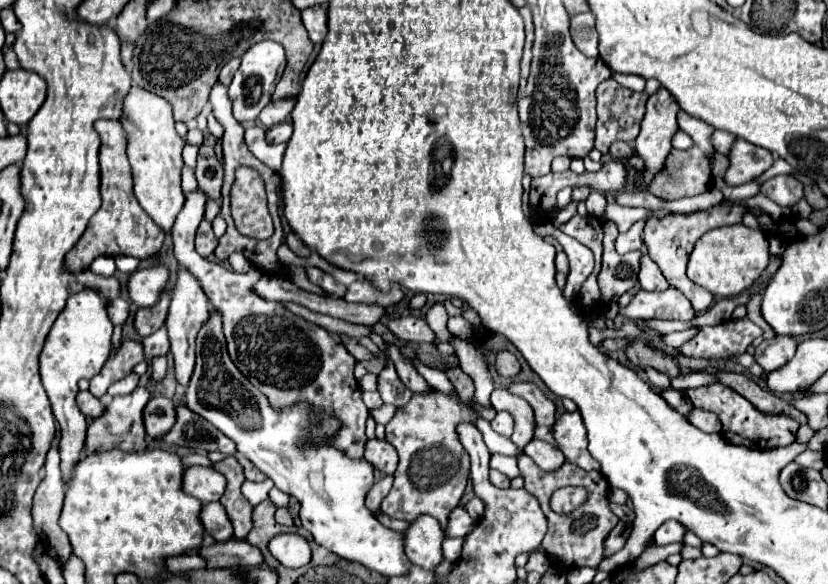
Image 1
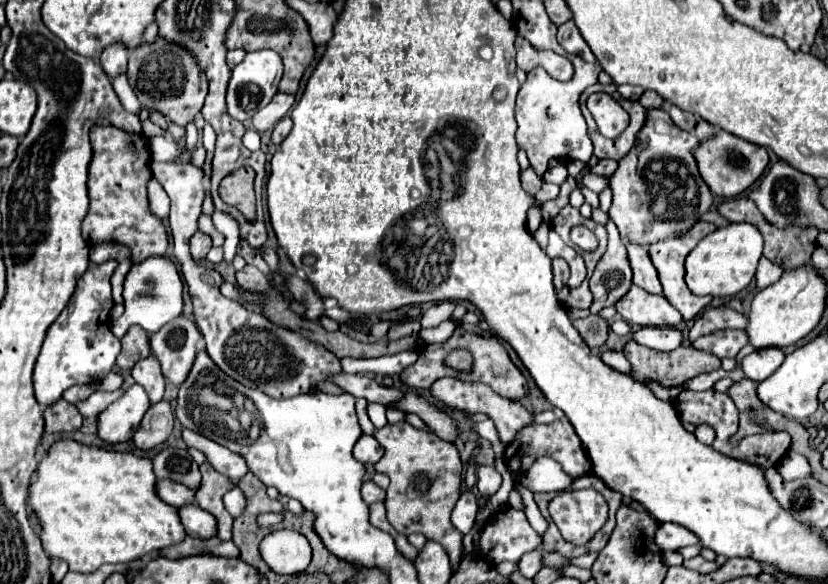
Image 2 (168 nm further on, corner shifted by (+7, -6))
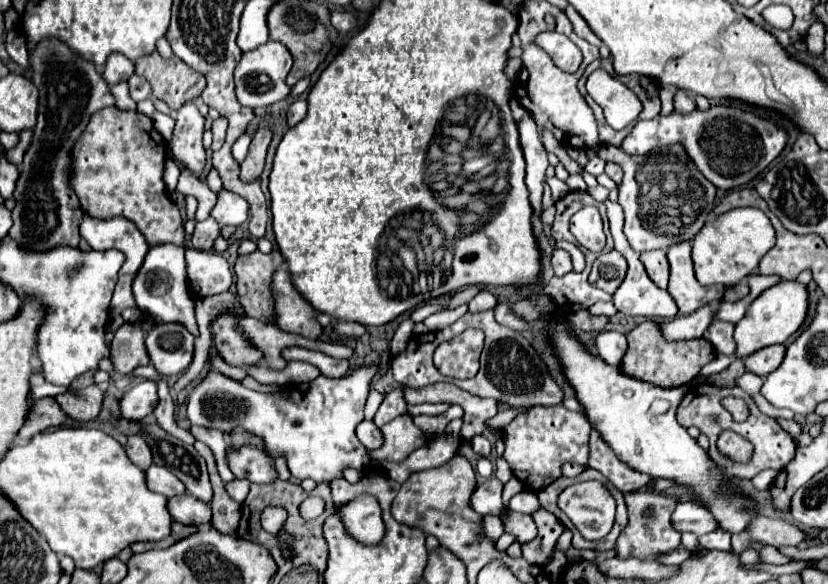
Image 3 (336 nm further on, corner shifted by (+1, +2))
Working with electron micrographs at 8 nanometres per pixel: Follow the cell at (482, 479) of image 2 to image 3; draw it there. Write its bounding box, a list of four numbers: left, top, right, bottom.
[471,436,491,458]

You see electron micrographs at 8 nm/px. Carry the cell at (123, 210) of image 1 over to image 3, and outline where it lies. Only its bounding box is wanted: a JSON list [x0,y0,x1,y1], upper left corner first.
[71,108,183,246]

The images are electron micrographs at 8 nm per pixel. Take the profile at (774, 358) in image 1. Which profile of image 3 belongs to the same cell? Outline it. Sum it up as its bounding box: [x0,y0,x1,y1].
[745,344,785,376]

